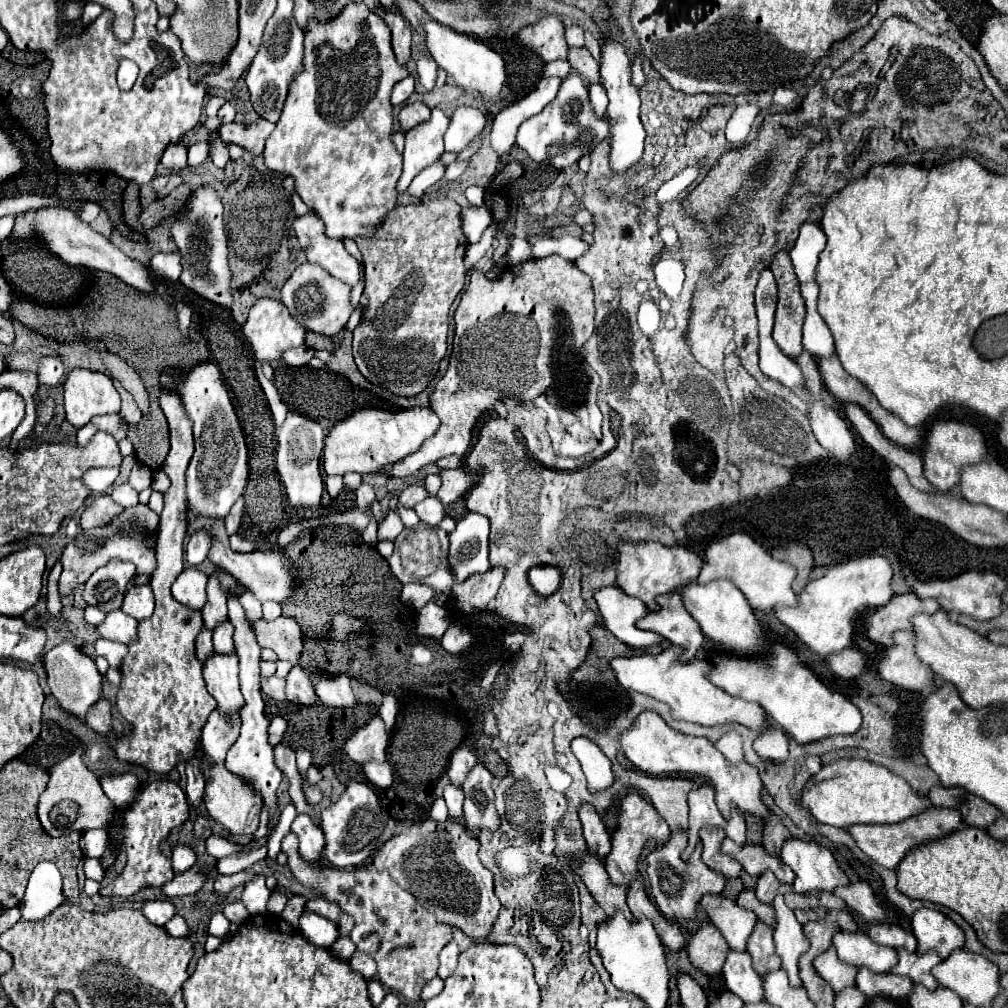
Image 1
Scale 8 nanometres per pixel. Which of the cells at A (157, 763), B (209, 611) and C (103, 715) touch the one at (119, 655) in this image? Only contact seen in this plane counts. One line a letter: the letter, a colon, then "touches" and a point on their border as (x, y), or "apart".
A: touches (124, 658)
B: apart
C: apart

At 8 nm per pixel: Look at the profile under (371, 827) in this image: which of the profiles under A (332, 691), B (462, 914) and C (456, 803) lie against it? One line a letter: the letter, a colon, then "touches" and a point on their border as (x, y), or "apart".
A: apart
B: touches (385, 841)
C: apart

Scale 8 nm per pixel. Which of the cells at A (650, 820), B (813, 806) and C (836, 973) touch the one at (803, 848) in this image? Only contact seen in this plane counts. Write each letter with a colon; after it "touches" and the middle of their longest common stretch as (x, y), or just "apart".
A: apart
B: apart
C: apart

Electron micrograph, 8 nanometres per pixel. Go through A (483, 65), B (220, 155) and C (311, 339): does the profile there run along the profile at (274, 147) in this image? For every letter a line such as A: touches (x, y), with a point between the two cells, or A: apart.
A: apart
B: apart
C: apart

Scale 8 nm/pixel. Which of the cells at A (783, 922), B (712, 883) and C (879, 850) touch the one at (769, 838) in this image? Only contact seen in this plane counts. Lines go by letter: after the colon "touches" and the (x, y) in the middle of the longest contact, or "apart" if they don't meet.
A: apart
B: apart
C: apart

